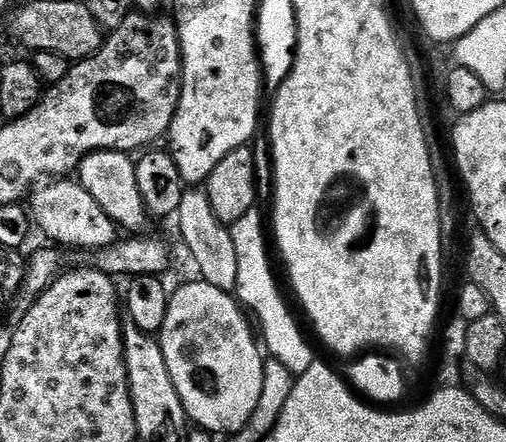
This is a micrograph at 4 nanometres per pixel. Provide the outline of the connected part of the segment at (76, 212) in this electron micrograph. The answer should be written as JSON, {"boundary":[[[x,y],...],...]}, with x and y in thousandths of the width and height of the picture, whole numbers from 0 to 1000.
{"boundary":[[[113,405],[91,416],[79,434],[71,439],[73,500],[101,543],[115,545],[121,554],[146,554],[152,563],[176,568],[204,563],[233,543],[235,511],[215,493],[211,477],[184,448],[184,439],[158,407]]]}

